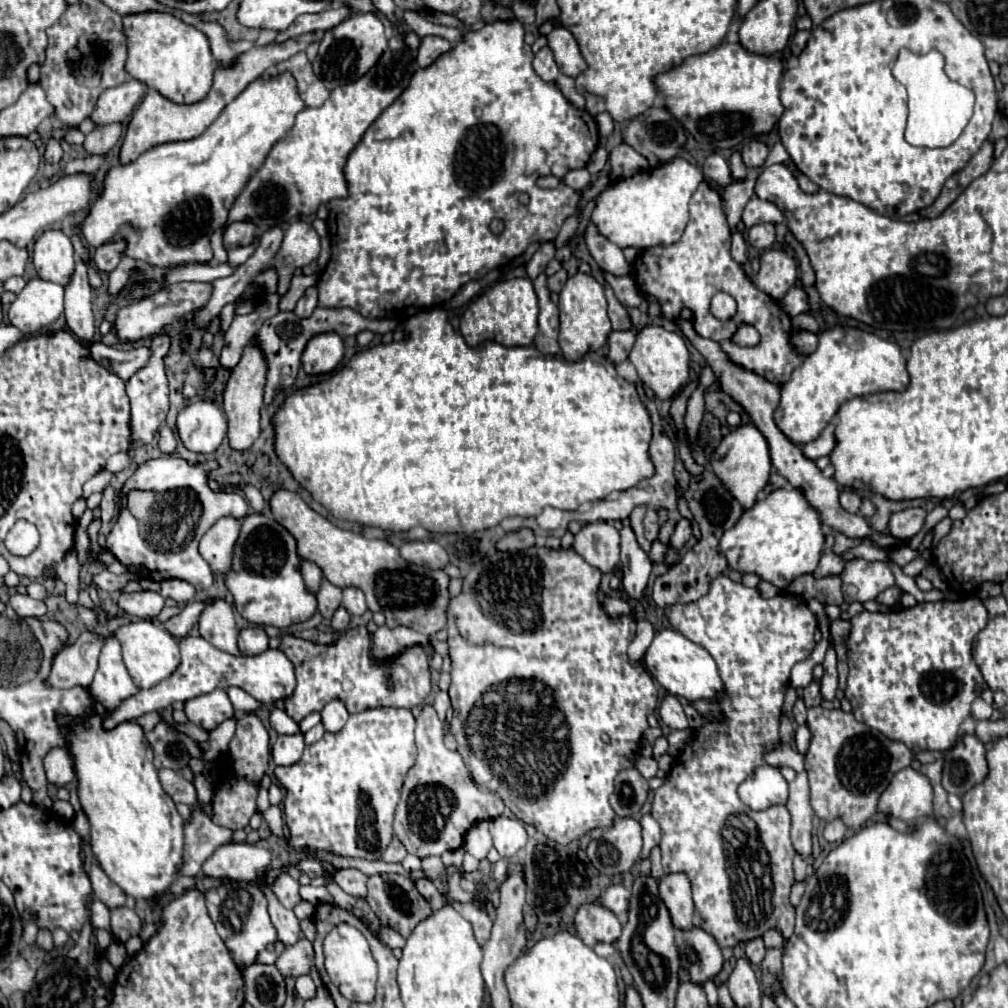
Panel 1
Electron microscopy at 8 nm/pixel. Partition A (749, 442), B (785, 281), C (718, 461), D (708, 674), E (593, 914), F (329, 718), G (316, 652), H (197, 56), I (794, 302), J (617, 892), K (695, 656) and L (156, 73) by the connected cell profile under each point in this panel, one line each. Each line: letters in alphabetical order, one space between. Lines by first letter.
A C
B
D K
E
F
G
H L
I
J

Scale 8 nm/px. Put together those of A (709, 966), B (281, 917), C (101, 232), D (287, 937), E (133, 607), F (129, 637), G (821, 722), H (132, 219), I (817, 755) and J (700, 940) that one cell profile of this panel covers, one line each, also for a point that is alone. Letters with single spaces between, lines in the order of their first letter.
A J
B D
C H
E
F
G I

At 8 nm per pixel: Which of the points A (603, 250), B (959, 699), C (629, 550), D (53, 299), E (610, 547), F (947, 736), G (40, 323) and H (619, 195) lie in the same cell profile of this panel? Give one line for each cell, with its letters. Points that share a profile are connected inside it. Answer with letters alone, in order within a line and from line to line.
A
B F
C
D G
E
H

